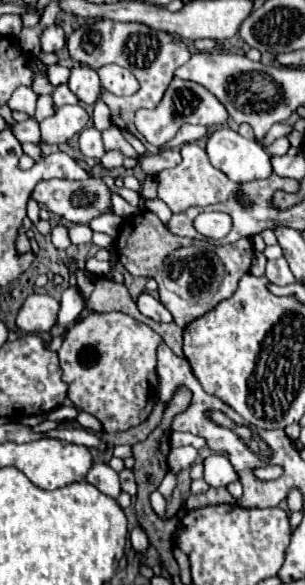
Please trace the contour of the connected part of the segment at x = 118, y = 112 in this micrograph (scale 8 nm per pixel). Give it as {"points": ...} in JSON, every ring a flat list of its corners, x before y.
{"points":[[96,19,96,21,88,21,80,25,66,39,66,47,74,61,86,63,90,67,116,63,120,67,128,67,134,73,134,77,140,83,140,91,130,95,128,99,104,99,104,103,110,107,112,123,120,129,128,129,142,143,144,143,144,137,136,133,136,127,134,127,134,113,142,107,154,109,160,103,164,91,168,89,174,77,174,71,190,59,188,45,178,35,152,29,144,23,116,23,112,19]]}

